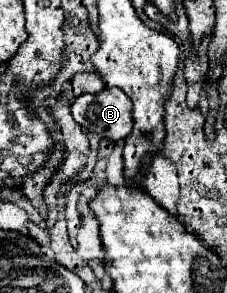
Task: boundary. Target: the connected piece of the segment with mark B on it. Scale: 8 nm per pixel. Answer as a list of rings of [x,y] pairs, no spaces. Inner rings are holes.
[[[105,88],[97,94],[81,94],[71,104],[71,114],[87,132],[113,142],[131,134],[131,100],[121,88]]]

